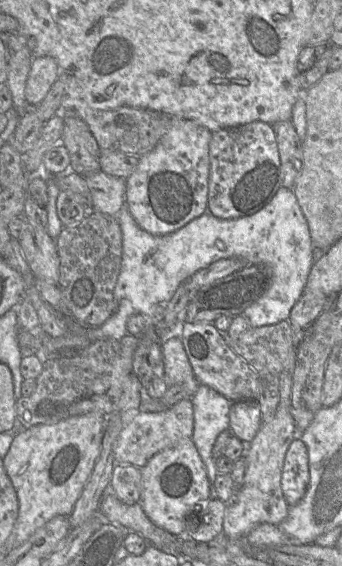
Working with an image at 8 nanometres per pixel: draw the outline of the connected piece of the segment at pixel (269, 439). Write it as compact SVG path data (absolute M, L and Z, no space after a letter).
M278 409L274 417L263 423L255 438L245 447L246 472L237 501L227 504L223 520L223 535L228 538L246 537L260 523L281 525L289 513L281 489L284 459L291 442L297 438L293 417L289 409Z

